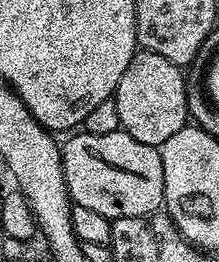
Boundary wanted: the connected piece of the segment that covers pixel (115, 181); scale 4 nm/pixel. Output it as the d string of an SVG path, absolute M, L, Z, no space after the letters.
M122 129L101 136L75 134L61 147L65 185L72 204L93 209L109 220L154 215L163 207L165 177L160 148L141 145Z

